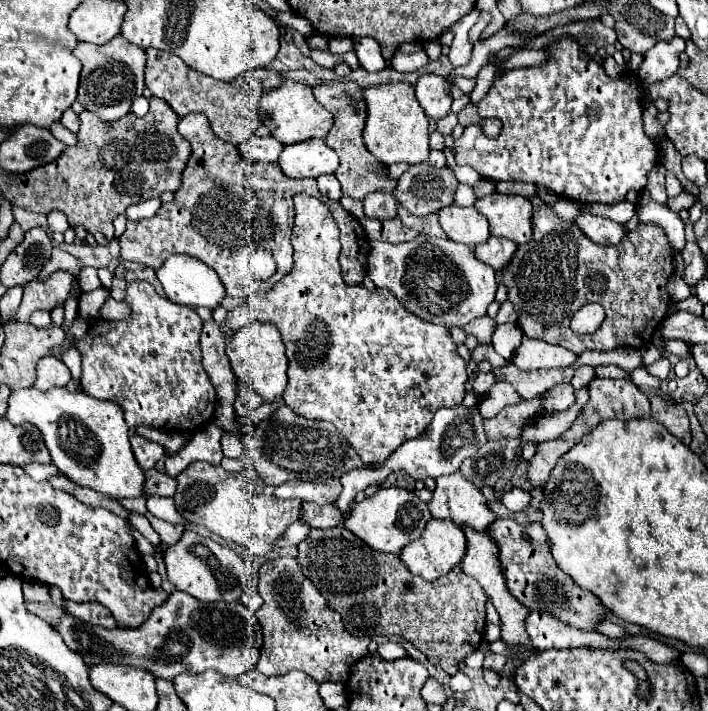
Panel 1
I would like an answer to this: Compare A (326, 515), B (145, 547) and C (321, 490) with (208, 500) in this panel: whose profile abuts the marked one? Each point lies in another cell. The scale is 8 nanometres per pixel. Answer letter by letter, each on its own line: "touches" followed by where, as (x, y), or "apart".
A: touches (300, 510)
B: apart
C: touches (284, 499)

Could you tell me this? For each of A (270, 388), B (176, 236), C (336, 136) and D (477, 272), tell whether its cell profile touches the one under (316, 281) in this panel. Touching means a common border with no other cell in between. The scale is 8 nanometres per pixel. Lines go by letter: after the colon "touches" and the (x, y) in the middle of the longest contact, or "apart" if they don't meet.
A: touches (284, 350)
B: touches (290, 241)
C: apart
D: touches (409, 310)

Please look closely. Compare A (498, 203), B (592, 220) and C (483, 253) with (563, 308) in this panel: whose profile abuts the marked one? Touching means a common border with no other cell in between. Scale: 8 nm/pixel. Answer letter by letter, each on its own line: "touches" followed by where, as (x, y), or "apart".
A: touches (531, 230)
B: touches (594, 241)
C: touches (511, 259)

